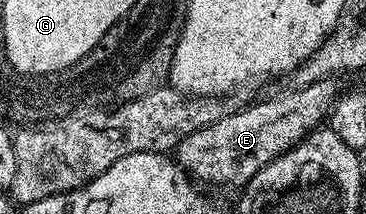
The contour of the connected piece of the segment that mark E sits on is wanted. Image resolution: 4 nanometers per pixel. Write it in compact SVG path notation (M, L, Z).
M332 80L316 81L303 89L289 91L286 97L269 97L266 101L257 101L246 109L238 108L231 115L219 119L219 123L211 123L211 127L203 127L192 133L190 137L181 140L175 150L175 160L194 182L205 185L237 185L244 187L267 163L276 157L282 157L288 149L293 149L304 141L314 129L322 124L321 121L330 116L335 105Z

